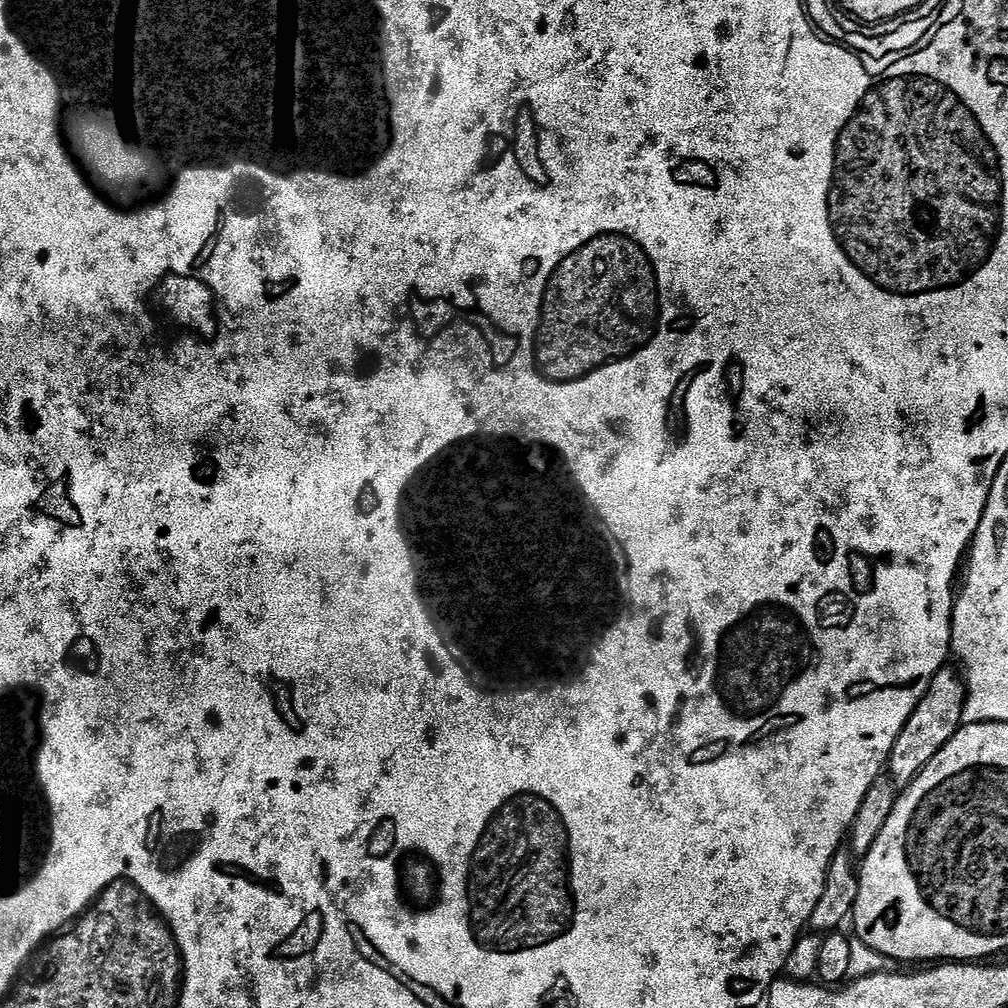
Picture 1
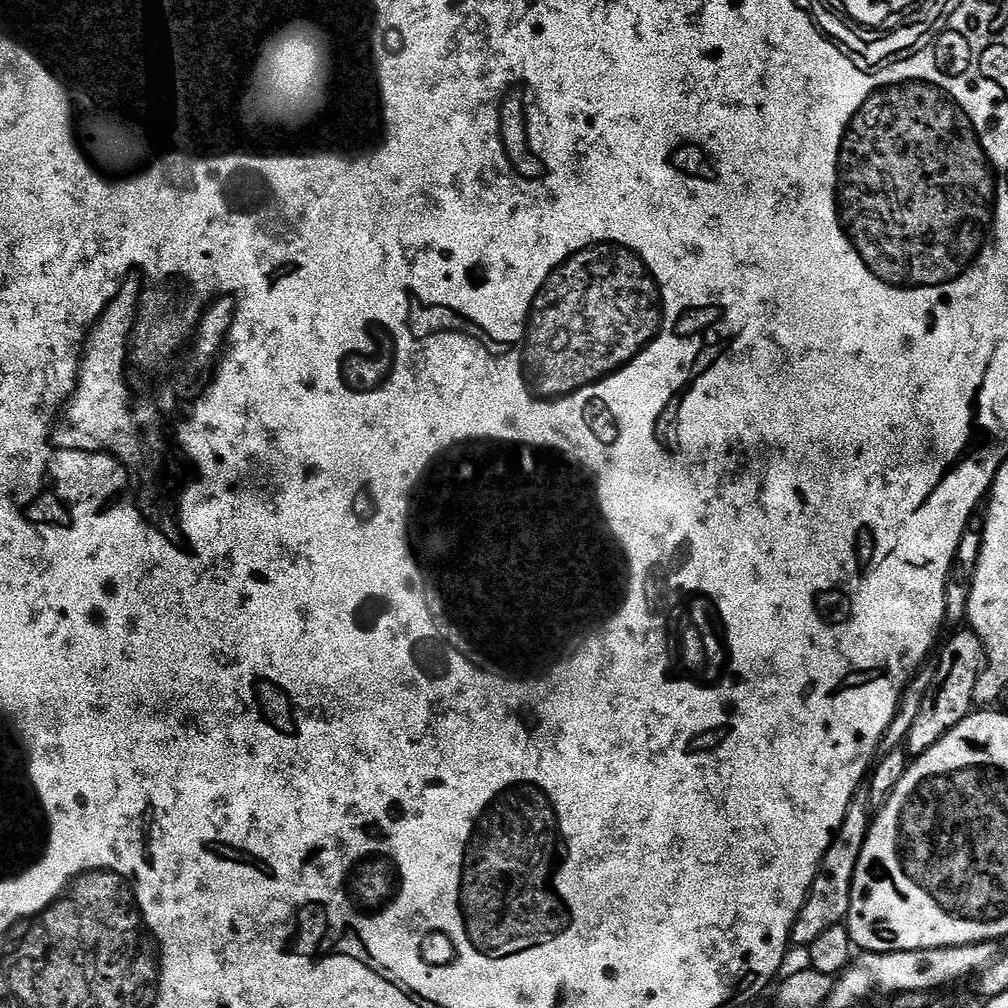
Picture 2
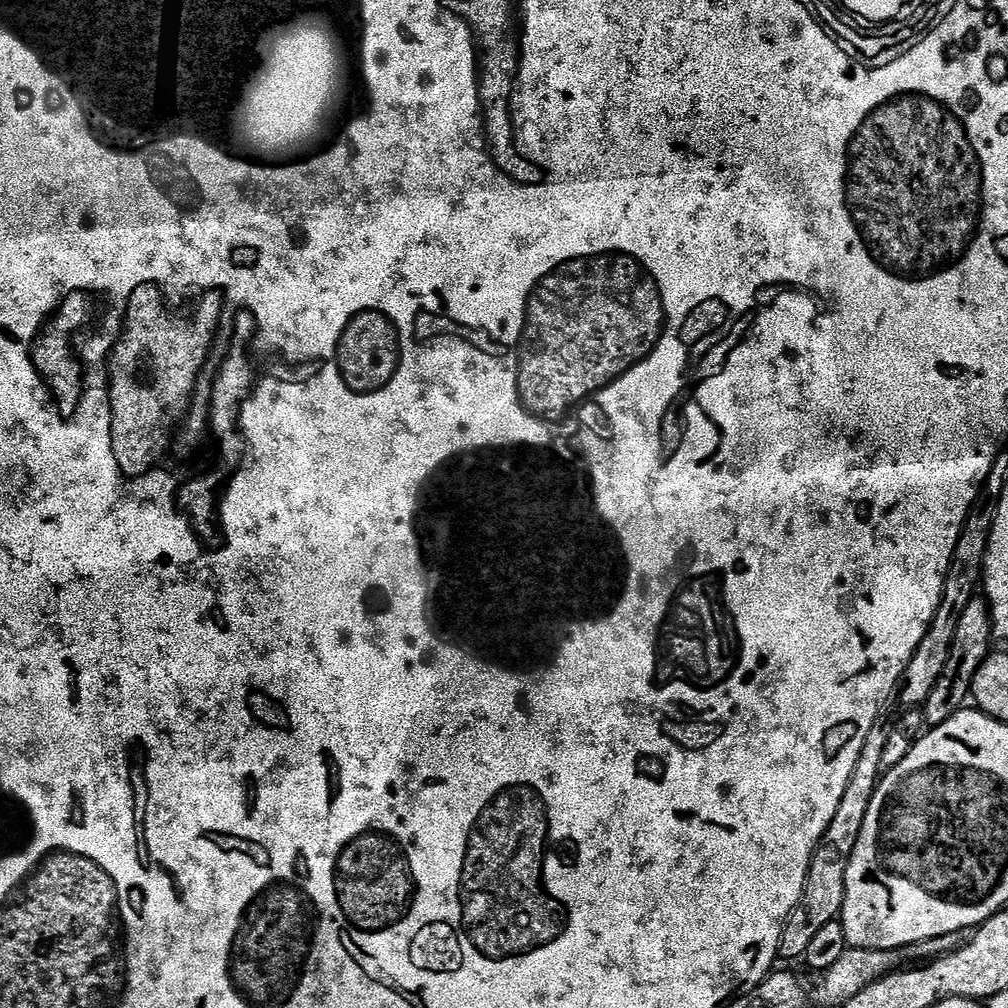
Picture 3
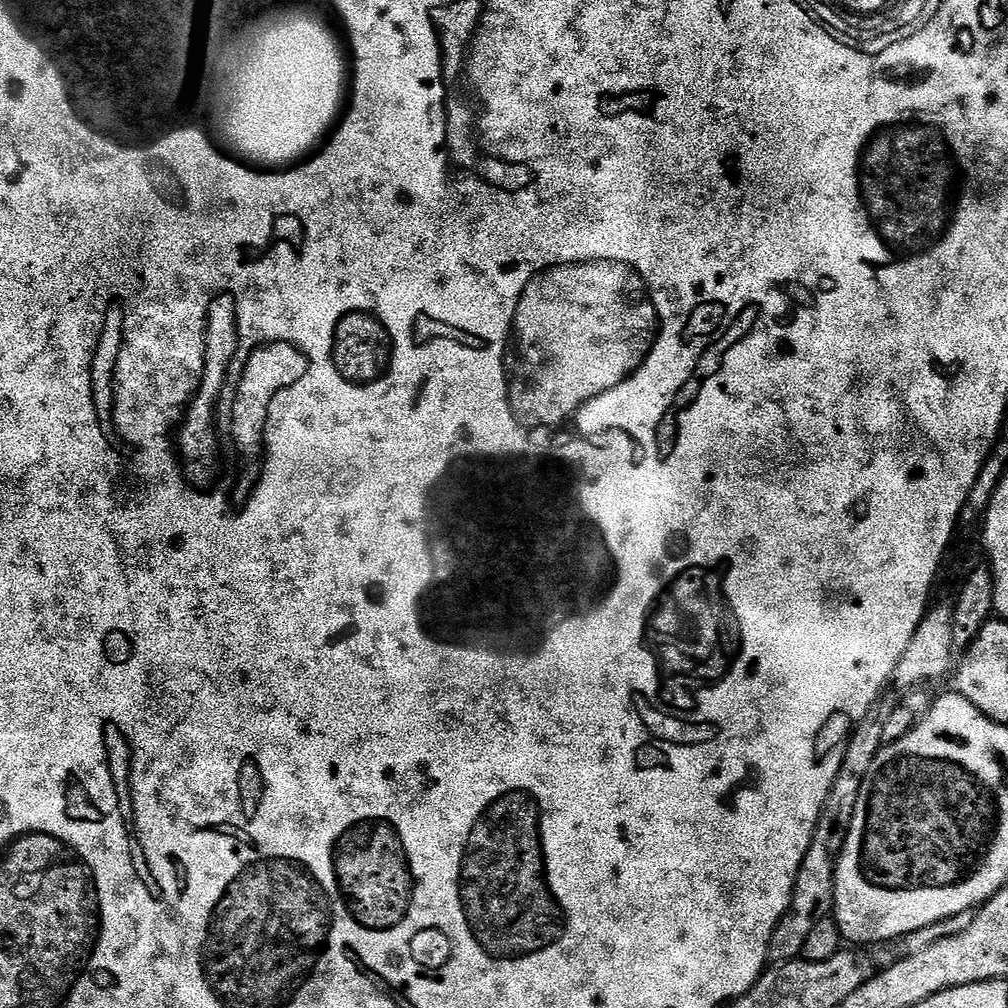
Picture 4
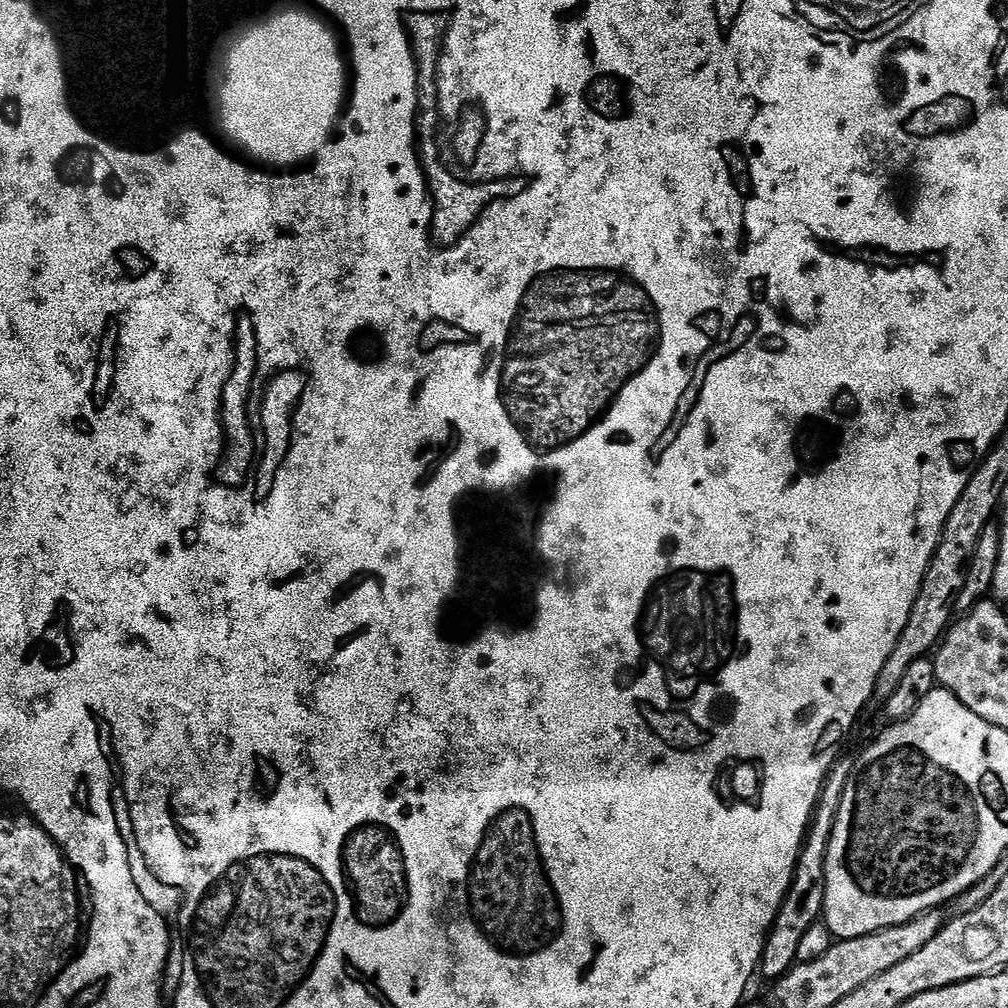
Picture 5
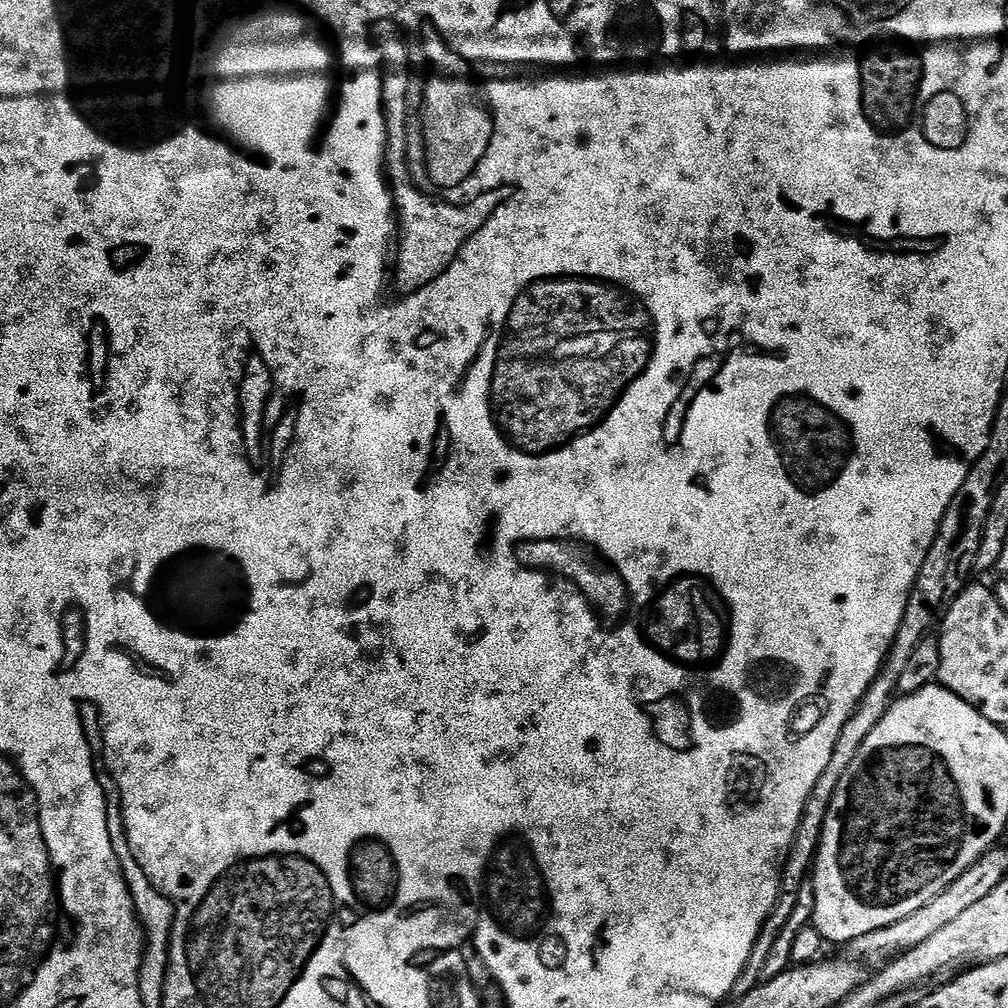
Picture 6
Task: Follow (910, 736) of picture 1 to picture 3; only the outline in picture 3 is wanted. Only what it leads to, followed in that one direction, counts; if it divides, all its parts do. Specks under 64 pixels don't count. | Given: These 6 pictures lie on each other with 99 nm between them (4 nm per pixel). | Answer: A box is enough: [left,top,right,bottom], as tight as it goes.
[923,595,994,726]

